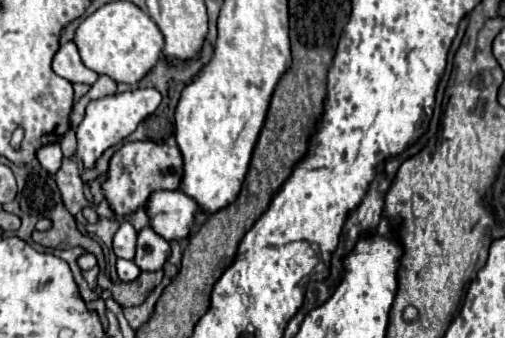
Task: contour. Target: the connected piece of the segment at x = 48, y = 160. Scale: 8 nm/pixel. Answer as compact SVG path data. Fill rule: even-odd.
M54 143L54 145L42 147L42 149L38 151L38 163L40 163L40 167L42 167L46 173L50 173L50 175L58 173L58 169L60 169L60 165L62 165L60 145Z

